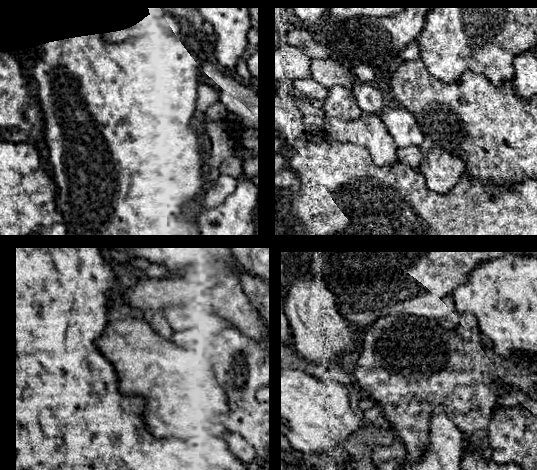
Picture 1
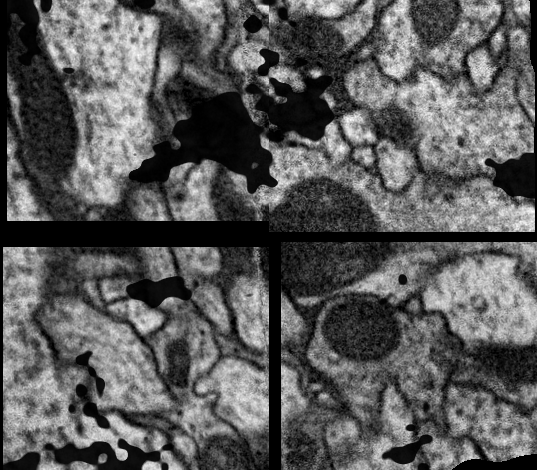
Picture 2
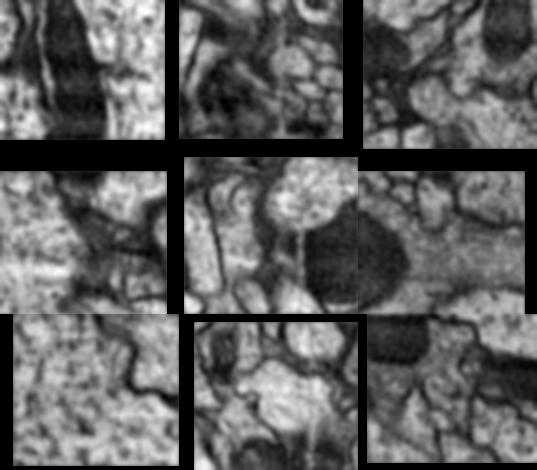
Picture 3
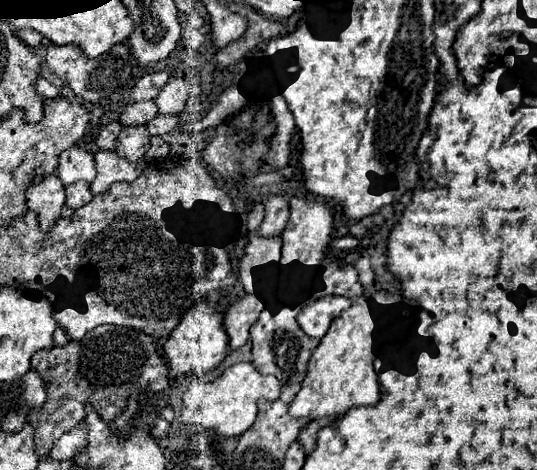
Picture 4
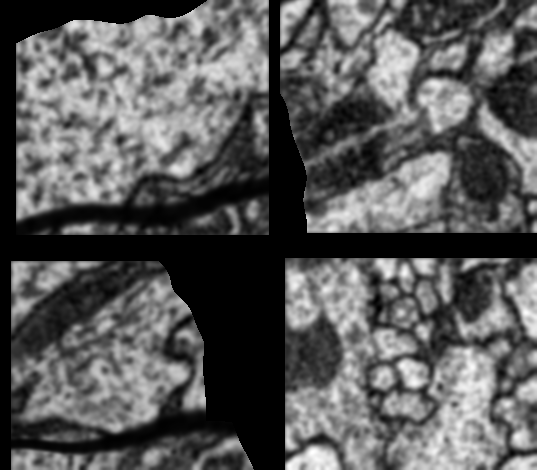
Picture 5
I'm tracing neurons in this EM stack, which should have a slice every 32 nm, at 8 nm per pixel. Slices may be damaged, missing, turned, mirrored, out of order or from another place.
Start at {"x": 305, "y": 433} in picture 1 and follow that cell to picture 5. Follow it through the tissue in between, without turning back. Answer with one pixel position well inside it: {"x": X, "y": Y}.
{"x": 389, "y": 79}

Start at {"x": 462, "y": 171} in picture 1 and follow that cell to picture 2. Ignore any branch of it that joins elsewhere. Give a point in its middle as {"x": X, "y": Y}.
{"x": 395, "y": 164}

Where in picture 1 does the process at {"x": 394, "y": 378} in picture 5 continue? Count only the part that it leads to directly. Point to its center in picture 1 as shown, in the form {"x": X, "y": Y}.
{"x": 411, "y": 155}

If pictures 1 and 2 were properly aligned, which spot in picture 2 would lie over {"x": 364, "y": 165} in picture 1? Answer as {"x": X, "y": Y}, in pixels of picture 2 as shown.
{"x": 320, "y": 168}

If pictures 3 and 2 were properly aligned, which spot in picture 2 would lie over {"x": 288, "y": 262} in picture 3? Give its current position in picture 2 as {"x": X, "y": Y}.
{"x": 244, "y": 265}

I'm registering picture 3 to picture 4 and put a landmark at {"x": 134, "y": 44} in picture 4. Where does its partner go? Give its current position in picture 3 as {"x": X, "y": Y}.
{"x": 337, "y": 9}

